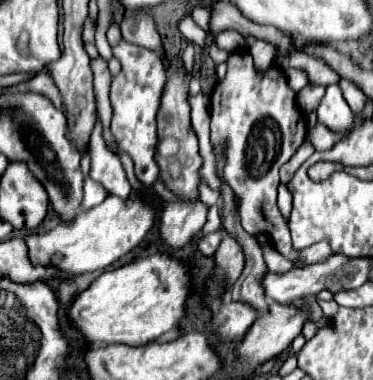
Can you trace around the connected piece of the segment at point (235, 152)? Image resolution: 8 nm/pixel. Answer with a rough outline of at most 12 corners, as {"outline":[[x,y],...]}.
{"outline":[[245,50],[211,96],[211,144],[227,140],[241,226],[293,264],[295,250],[275,204],[279,168],[307,136],[285,72]]}

